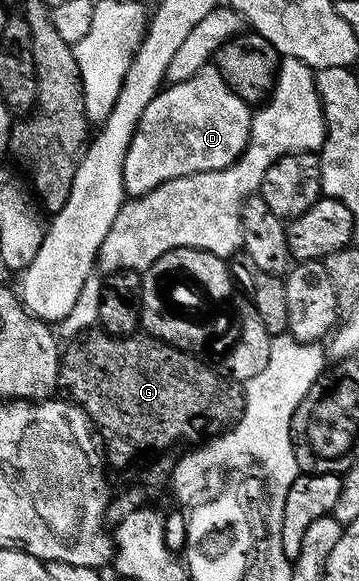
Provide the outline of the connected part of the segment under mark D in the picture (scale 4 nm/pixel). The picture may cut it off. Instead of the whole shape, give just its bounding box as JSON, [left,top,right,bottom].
[124,63,252,197]

